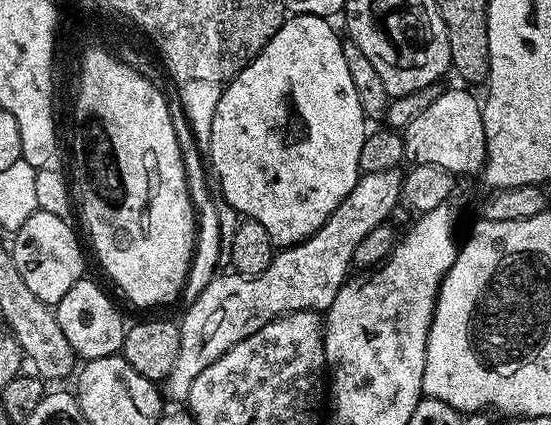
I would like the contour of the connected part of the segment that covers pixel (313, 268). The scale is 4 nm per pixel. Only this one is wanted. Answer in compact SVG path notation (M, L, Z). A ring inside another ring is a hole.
M401 168L358 176L351 194L339 202L335 214L331 214L331 218L327 218L313 236L292 248L280 249L263 274L214 275L209 285L186 307L189 309L185 317L179 320L179 355L175 358L175 366L171 366L171 374L164 378L164 395L168 399L170 396L173 400L188 401L195 378L199 378L211 362L223 358L231 346L243 342L243 338L255 334L278 316L307 311L321 314L328 310L353 268L355 246L359 246L359 242L363 242L364 236L371 234L375 226L386 223L393 209L401 203L402 179Z

